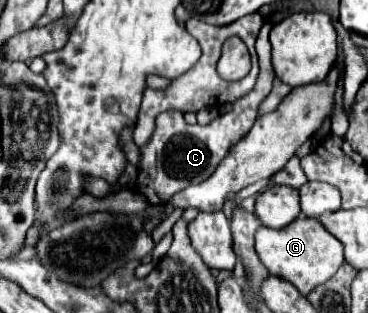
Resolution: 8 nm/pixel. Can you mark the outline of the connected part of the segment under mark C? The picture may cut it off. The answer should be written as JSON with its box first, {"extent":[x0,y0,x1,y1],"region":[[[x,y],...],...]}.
{"extent":[137,21,275,202],"region":[[[265,21],[257,36],[256,51],[260,67],[257,84],[247,96],[243,96],[239,102],[233,104],[233,110],[229,114],[215,118],[207,126],[187,124],[183,118],[183,112],[179,110],[163,112],[157,116],[151,142],[145,148],[141,148],[141,164],[139,164],[139,176],[137,176],[137,182],[141,186],[139,190],[147,196],[149,202],[167,202],[179,190],[207,180],[215,172],[219,162],[227,156],[231,146],[235,146],[239,138],[243,138],[247,130],[251,130],[255,118],[259,116],[259,104],[271,92],[271,84],[275,78],[275,72],[271,66],[271,44],[269,44],[271,28],[272,24]]]}

